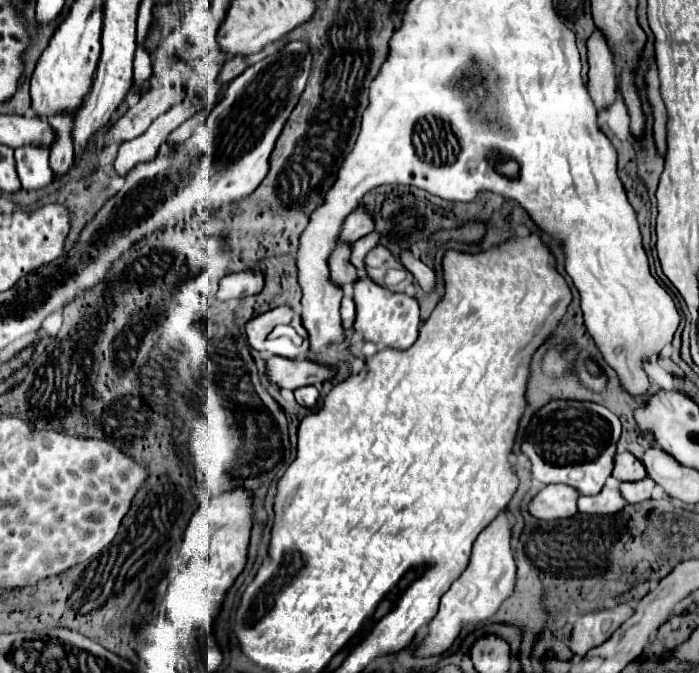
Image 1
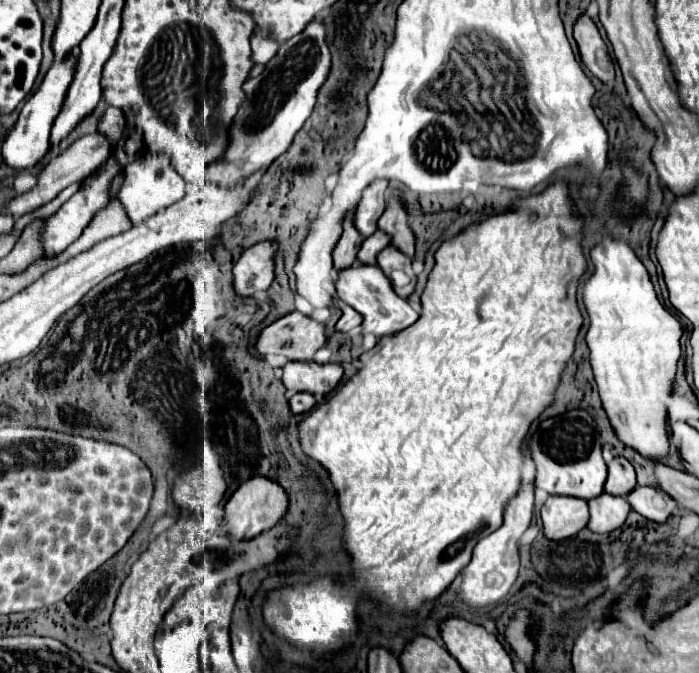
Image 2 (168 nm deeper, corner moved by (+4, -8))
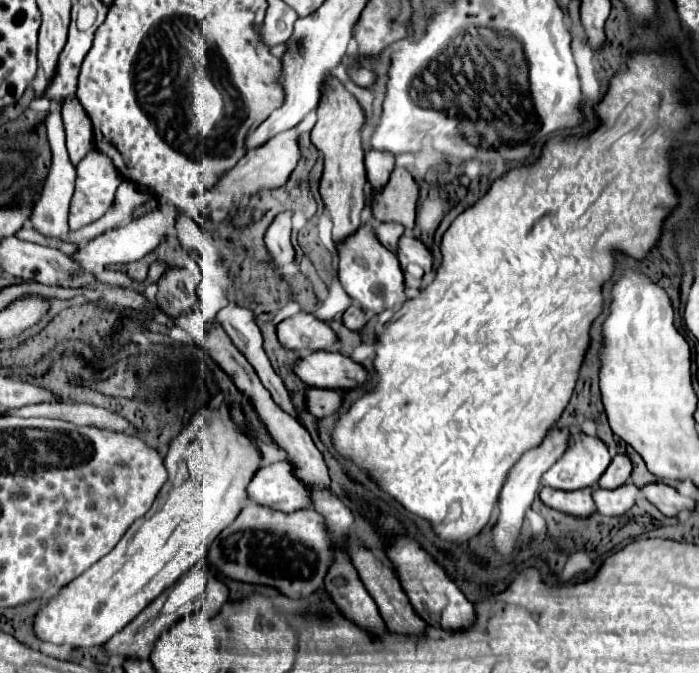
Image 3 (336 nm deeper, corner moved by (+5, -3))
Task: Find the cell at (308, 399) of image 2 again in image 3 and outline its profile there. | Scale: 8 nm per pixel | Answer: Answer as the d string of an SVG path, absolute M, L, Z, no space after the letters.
M306 387L304 399L306 399L308 411L314 417L328 417L328 415L332 415L342 403L342 397L340 397L338 391L318 389L318 387Z

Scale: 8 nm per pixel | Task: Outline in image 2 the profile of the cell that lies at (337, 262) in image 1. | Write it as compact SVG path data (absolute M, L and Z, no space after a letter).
M347 214L347 218L343 218L341 238L339 238L339 242L335 244L335 250L333 250L333 262L335 262L335 268L337 270L353 266L353 262L357 260L357 252L359 252L363 240L365 238L355 228L353 214Z

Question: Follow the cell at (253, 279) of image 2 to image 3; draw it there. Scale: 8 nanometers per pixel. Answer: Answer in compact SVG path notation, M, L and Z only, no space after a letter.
M288 211L280 213L264 235L264 245L268 249L270 263L274 269L282 269L286 263L292 263L294 259L294 249L290 243L290 229L292 229L290 217L292 213Z

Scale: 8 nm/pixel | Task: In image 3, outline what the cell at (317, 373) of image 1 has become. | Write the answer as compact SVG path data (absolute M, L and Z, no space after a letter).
M332 351L304 355L294 363L292 371L306 385L322 389L350 389L368 379L368 373L358 363Z

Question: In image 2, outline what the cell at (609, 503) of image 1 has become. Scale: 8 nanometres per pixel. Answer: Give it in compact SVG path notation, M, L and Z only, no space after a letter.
M603 492L601 496L593 498L589 502L589 512L591 512L591 520L587 524L587 528L591 532L599 532L599 534L605 534L605 532L611 532L611 530L617 530L627 514L629 514L631 506L625 498L619 498L619 496L611 496L607 492Z

